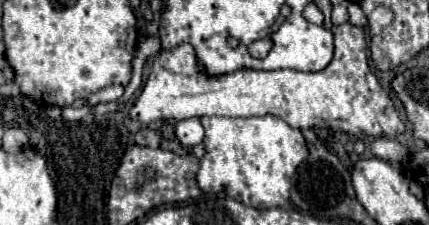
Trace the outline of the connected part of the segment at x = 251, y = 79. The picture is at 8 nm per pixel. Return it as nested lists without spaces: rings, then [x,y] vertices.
[[[354,24],[332,26],[334,58],[320,72],[298,70],[236,70],[226,76],[202,76],[194,48],[180,44],[172,50],[160,50],[152,60],[146,86],[132,106],[130,116],[150,124],[154,120],[186,120],[200,116],[280,116],[298,130],[328,128],[354,136],[394,138],[406,132],[392,98],[368,66],[368,44],[364,28]]]

